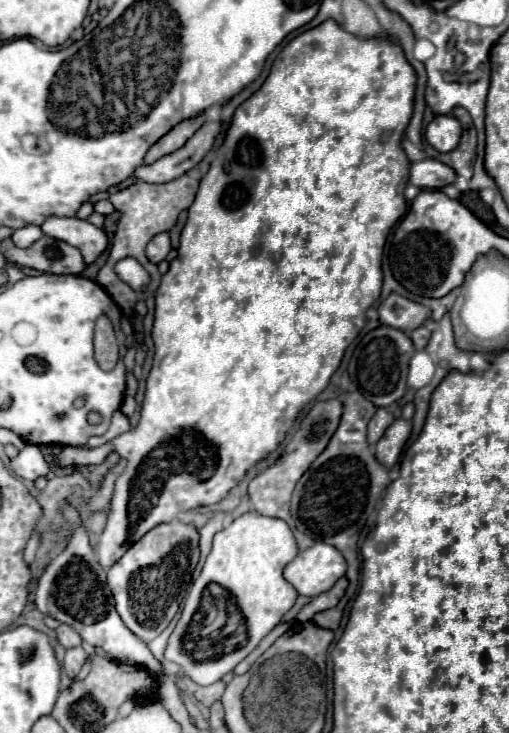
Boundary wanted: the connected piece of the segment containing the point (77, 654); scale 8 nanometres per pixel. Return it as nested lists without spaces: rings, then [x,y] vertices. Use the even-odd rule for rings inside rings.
[[[79,646],[79,648],[71,648],[71,650],[67,650],[63,668],[65,668],[65,674],[67,674],[71,680],[77,678],[81,666],[85,664],[85,658],[87,658],[87,652],[85,652],[81,646]]]

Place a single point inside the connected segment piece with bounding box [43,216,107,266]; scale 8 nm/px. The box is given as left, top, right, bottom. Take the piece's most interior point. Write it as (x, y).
(91, 240)

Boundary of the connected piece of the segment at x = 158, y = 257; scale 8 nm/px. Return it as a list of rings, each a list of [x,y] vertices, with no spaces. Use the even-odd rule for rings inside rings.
[[[161,232],[161,234],[157,234],[157,236],[147,244],[147,258],[149,258],[153,264],[159,264],[161,260],[167,258],[169,250],[171,250],[169,234],[167,234],[167,232]]]

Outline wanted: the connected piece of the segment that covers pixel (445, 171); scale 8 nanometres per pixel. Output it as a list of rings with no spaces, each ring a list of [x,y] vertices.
[[[423,158],[411,162],[409,182],[417,188],[443,188],[455,180],[455,172],[439,160]]]

